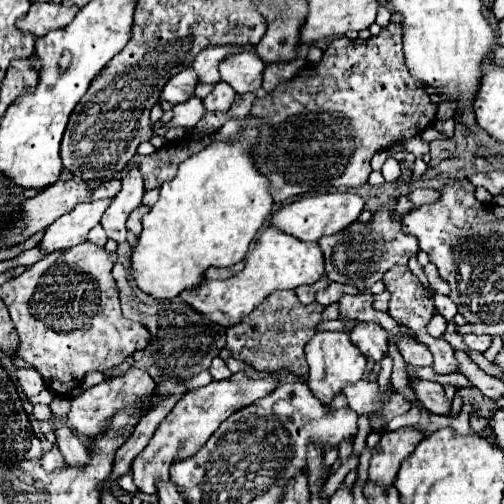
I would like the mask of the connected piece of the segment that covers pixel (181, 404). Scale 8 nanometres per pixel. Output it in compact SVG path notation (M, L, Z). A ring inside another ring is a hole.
M243 372L233 374L231 380L221 380L221 382L211 382L205 388L197 388L187 392L167 414L167 418L159 424L155 430L151 442L143 452L137 454L137 458L131 464L133 480L137 488L145 494L157 494L157 482L169 480L169 466L177 460L185 460L193 456L209 438L211 434L219 428L223 420L227 420L233 412L239 408L245 408L263 396L267 396L273 388L277 386L277 374L265 376L265 378L247 378Z

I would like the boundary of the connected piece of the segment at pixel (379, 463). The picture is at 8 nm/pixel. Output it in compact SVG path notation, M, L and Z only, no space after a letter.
M413 426L399 430L383 430L379 444L373 448L369 466L371 482L379 486L391 486L399 472L399 464L417 448L425 434Z

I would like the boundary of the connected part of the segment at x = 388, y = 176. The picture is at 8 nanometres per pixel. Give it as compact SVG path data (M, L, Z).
M389 158L385 164L383 164L383 168L381 168L381 174L383 174L383 178L387 180L387 182L393 182L393 180L397 180L399 178L399 164L393 160L393 158Z

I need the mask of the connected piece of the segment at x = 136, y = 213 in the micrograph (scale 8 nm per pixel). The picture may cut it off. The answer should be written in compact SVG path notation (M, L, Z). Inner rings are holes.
M141 204L141 206L137 206L137 208L131 212L131 216L129 216L129 220L127 220L127 228L129 228L129 232L133 232L135 236L141 234L141 216L143 216L147 210L149 210L149 206Z

